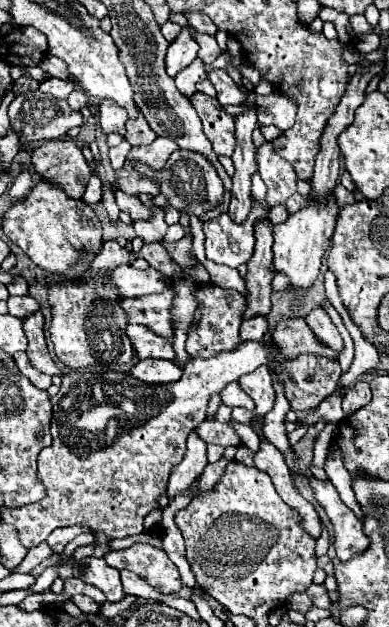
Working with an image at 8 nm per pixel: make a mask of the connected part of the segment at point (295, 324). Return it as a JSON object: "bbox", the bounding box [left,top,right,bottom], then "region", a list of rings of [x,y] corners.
{"bbox":[273,318,339,360],"region":[[[289,318],[279,322],[273,330],[273,340],[279,344],[283,360],[293,360],[301,354],[317,354],[331,360],[339,358],[337,350],[329,348],[313,334],[305,318]]]}

